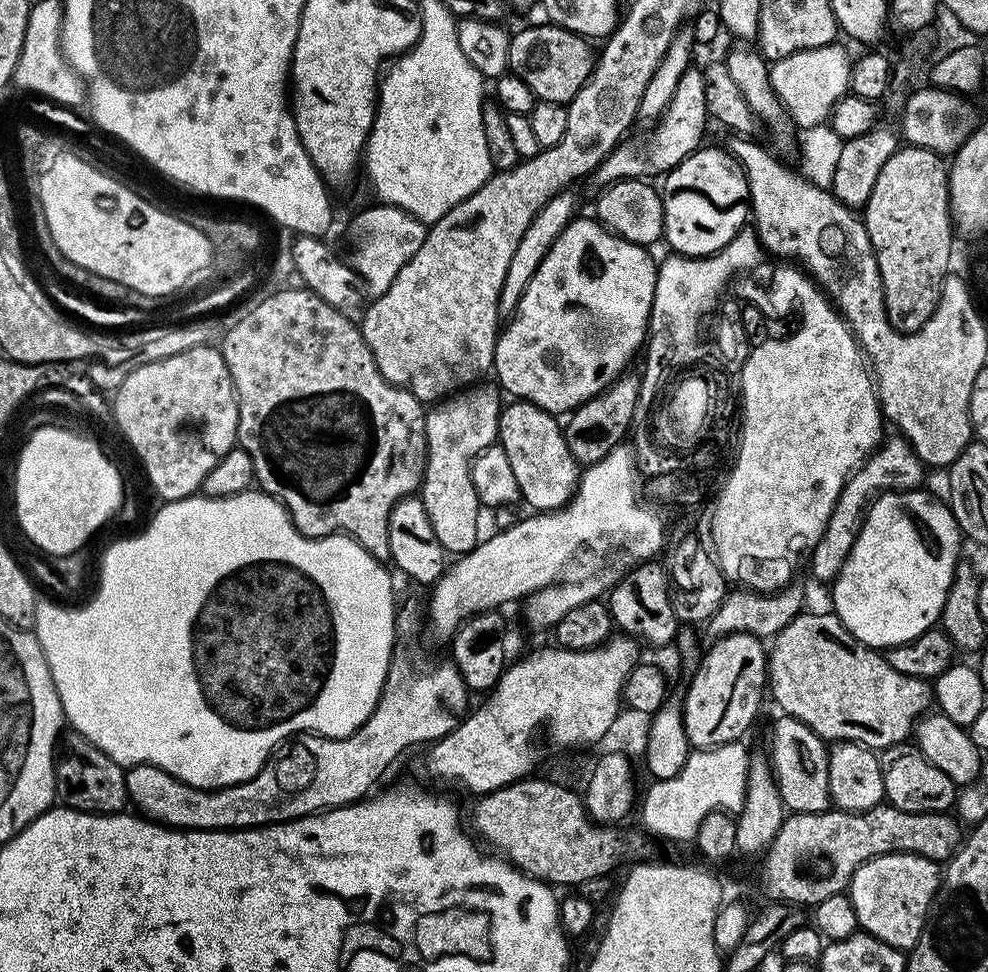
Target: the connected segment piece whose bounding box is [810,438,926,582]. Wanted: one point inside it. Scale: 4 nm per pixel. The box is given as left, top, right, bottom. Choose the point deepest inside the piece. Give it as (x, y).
(893, 466)

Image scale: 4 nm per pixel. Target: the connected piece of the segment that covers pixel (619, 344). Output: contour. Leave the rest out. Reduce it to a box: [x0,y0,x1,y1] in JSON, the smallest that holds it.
[492,218,658,414]

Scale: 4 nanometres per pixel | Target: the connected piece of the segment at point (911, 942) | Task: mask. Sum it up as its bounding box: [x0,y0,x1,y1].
[846,852,942,950]

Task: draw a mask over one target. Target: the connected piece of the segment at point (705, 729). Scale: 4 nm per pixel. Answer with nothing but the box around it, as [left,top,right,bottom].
[683,632,768,750]

